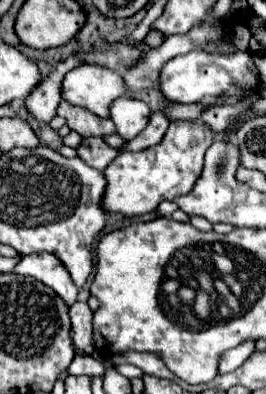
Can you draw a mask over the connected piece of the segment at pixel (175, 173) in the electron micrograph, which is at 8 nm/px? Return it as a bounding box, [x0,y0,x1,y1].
[101,120,213,216]

